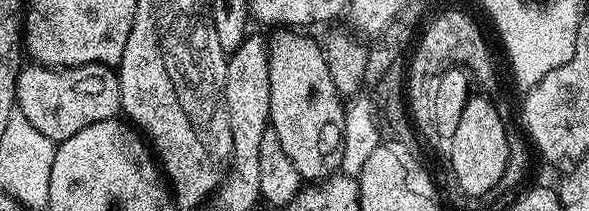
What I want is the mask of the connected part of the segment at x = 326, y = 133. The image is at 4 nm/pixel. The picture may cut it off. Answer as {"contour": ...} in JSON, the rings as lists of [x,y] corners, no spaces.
{"contour":[[[281,30],[277,37],[268,41],[269,49],[269,85],[271,86],[271,106],[269,107],[269,128],[279,134],[279,143],[283,146],[287,158],[299,170],[302,181],[324,182],[341,167],[341,148],[344,146],[344,118],[346,105],[337,92],[331,78],[331,70],[325,61],[322,45],[300,36],[297,30]]]}

